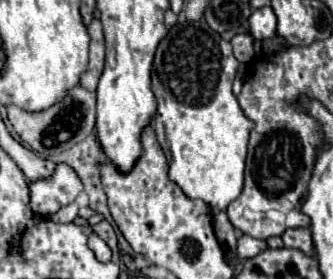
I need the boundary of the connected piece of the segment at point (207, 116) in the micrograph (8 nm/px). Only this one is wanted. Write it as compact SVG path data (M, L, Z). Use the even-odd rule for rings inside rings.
M182 22L170 28L158 44L152 66L152 92L158 103L152 126L166 155L168 178L176 182L188 198L204 200L212 212L226 210L226 206L240 196L244 186L248 134L254 128L254 122L244 116L236 96L232 94L236 68L238 60L232 54L230 42L210 28L204 30L200 22Z

